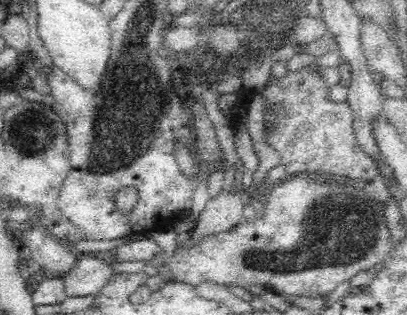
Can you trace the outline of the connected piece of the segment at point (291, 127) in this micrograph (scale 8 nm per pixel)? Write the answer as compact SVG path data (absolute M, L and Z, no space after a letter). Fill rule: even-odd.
M310 65L289 73L278 81L268 81L263 87L266 105L274 107L274 130L266 139L273 150L278 152L281 164L286 167L287 176L310 174L310 176L331 180L331 182L355 182L364 185L378 176L373 159L358 145L353 132L353 113L346 102L332 102L328 96L329 85L313 72Z

